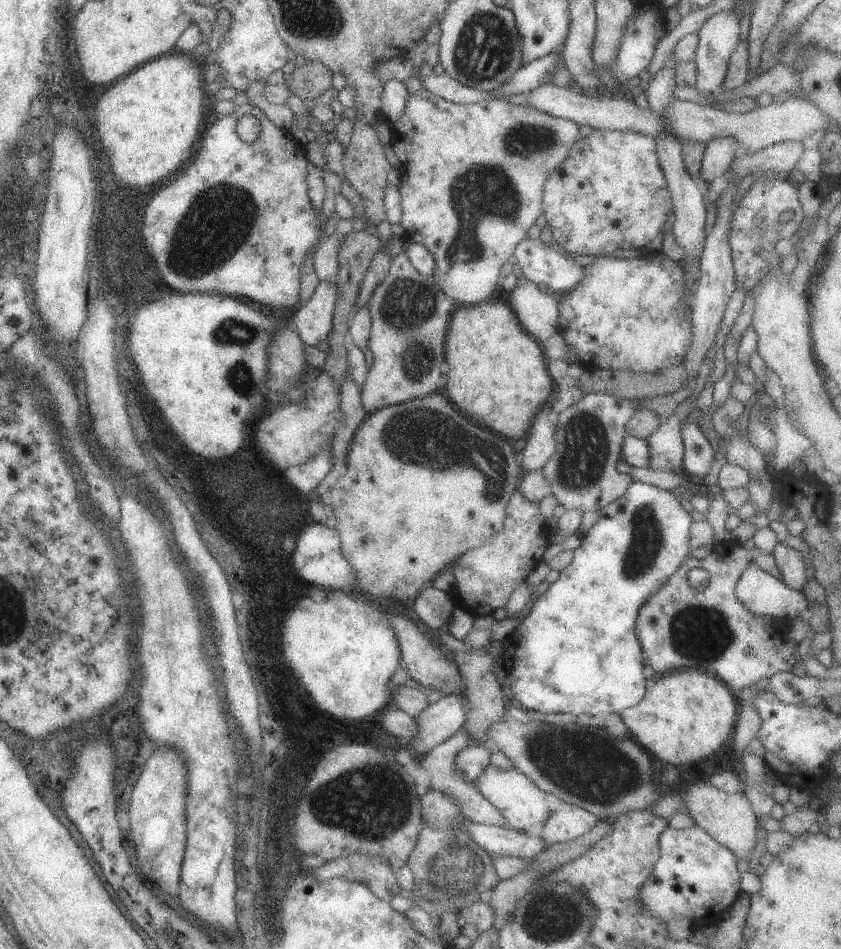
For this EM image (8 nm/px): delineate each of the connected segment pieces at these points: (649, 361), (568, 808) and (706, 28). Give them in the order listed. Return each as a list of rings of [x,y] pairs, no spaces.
[[[658,250],[653,256],[635,256],[629,258],[595,257],[594,262],[583,267],[581,280],[567,294],[560,296],[557,303],[557,324],[559,334],[566,346],[566,360],[580,364],[586,369],[611,369],[614,371],[629,371],[630,373],[656,373],[663,369],[679,365],[692,341],[692,326],[690,314],[684,311],[682,305],[682,287],[684,286],[683,266],[680,261],[673,261]]]
[[[563,803],[548,816],[541,828],[541,839],[547,844],[576,839],[595,826],[599,819],[582,808]]]
[[[722,10],[715,12],[707,18],[697,31],[697,44],[692,58],[696,73],[694,76],[694,87],[703,92],[711,94],[718,92],[721,81],[726,73],[729,57],[738,43],[739,36],[739,12],[735,10]]]

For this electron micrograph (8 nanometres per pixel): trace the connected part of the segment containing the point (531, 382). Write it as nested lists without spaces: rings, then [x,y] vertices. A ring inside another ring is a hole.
[[[494,298],[493,302],[459,304],[452,312],[444,336],[444,361],[449,370],[445,376],[446,382],[443,394],[453,404],[457,404],[465,414],[489,426],[495,432],[501,432],[505,440],[525,438],[529,424],[535,412],[545,406],[547,396],[551,392],[551,377],[546,368],[546,358],[538,343],[519,323],[510,306]]]

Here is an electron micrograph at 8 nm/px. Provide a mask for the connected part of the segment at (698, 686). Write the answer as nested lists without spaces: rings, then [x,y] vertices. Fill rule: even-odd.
[[[689,667],[688,669],[676,669],[669,674],[655,676],[647,685],[645,694],[641,700],[622,710],[620,718],[625,725],[627,735],[641,744],[647,752],[657,756],[669,764],[681,765],[689,762],[705,760],[713,754],[721,744],[729,742],[735,720],[735,702],[729,694],[725,684],[715,678],[709,672]]]

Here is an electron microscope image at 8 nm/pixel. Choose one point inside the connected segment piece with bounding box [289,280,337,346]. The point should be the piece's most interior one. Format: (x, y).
(312, 320)

